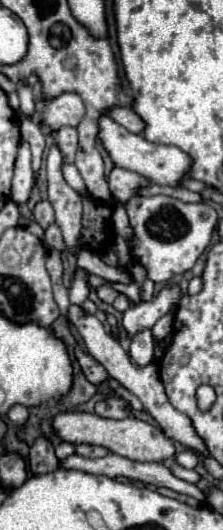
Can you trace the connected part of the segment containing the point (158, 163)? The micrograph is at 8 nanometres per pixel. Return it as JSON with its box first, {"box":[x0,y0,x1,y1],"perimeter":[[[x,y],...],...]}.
{"box":[99,115,191,187],"perimeter":[[[103,115],[99,119],[99,141],[103,143],[103,147],[107,149],[107,153],[111,155],[111,159],[117,167],[127,169],[127,171],[135,171],[135,173],[143,175],[147,181],[153,181],[157,185],[175,187],[191,165],[189,155],[183,153],[179,147],[149,143],[145,137],[135,135],[135,133],[127,131],[125,127],[121,127],[119,123],[115,123],[109,115]]]}

